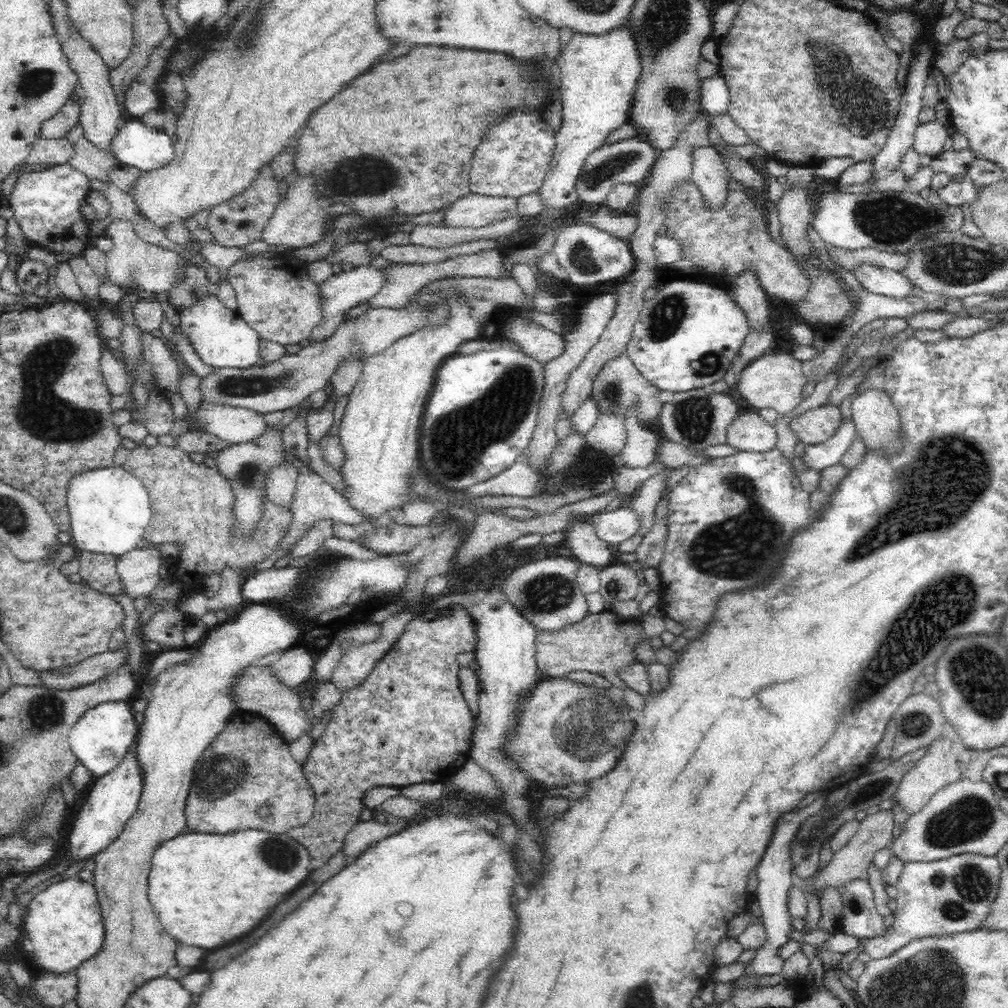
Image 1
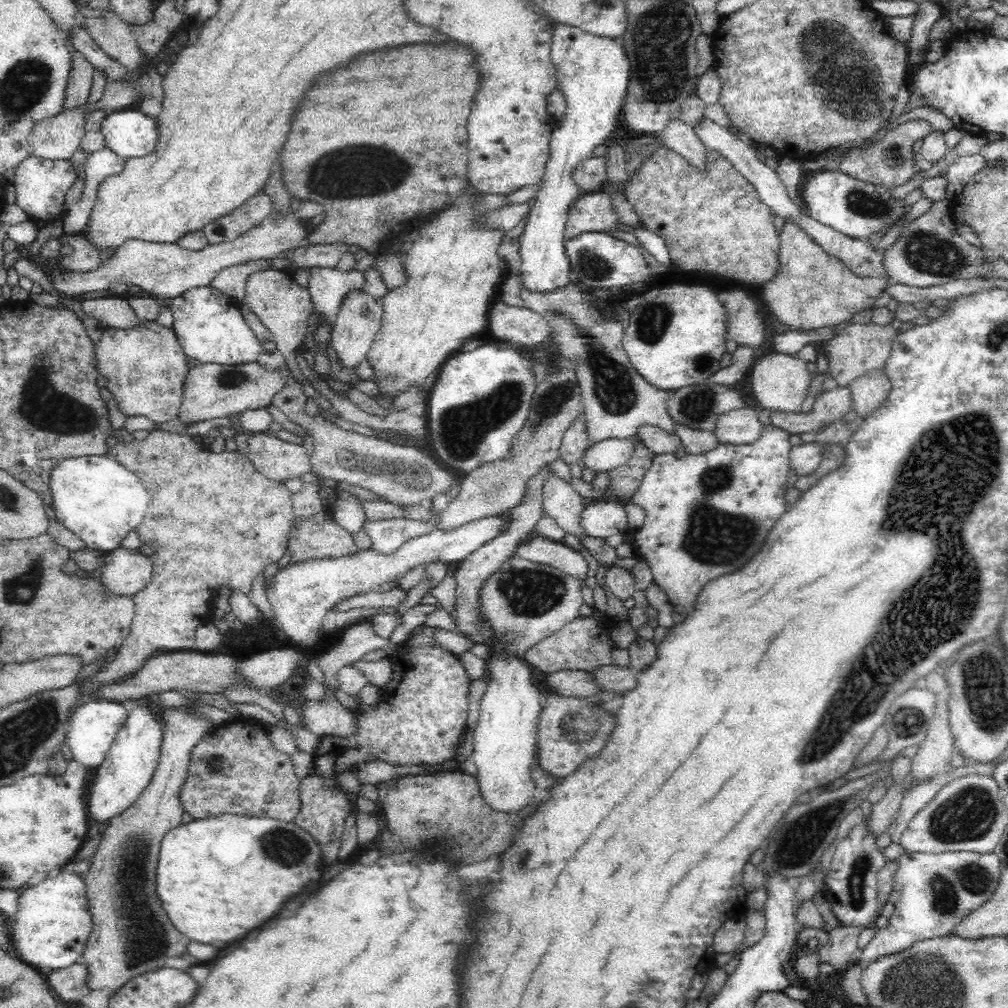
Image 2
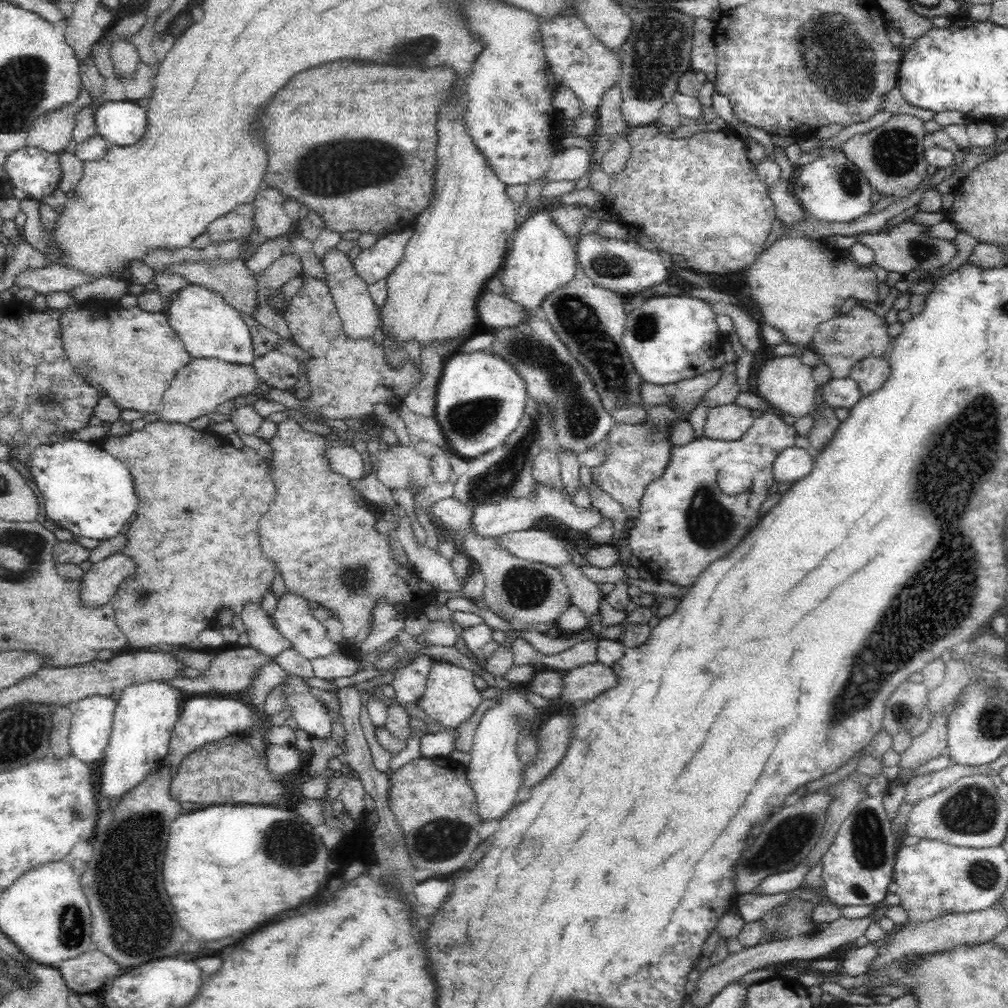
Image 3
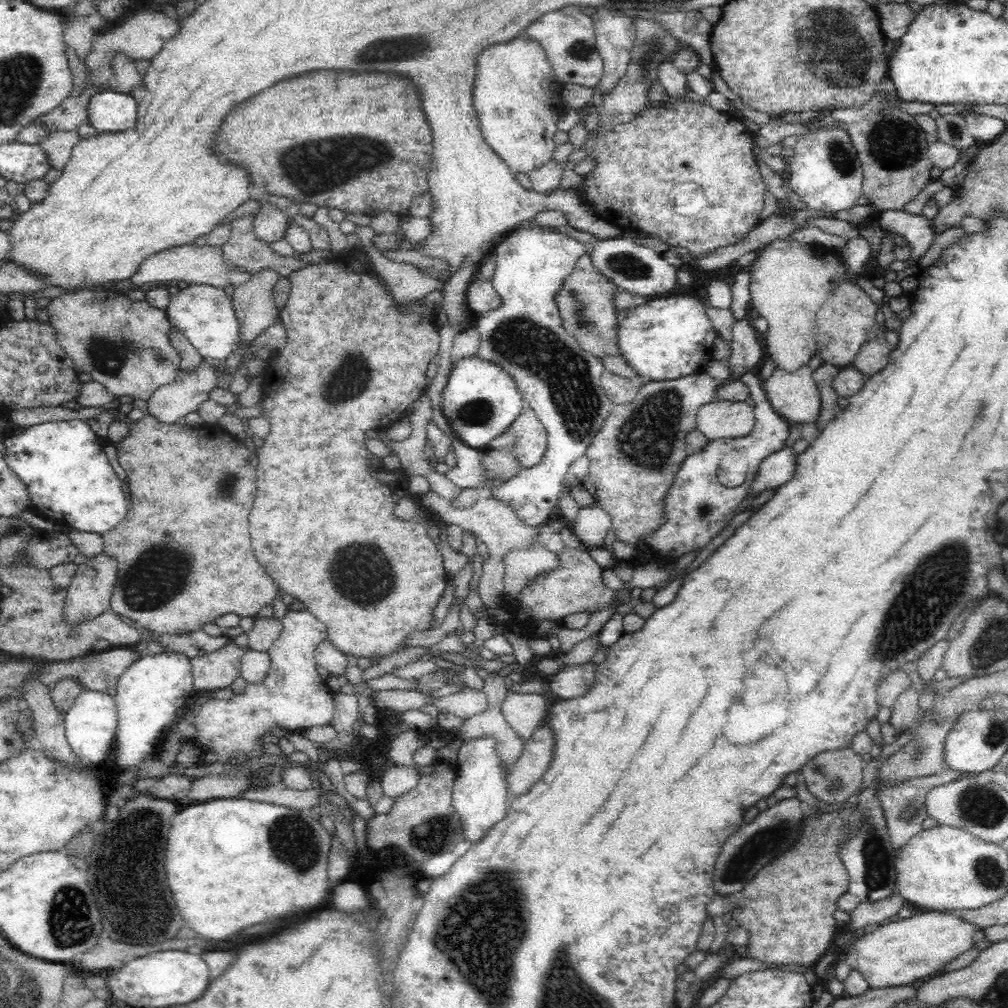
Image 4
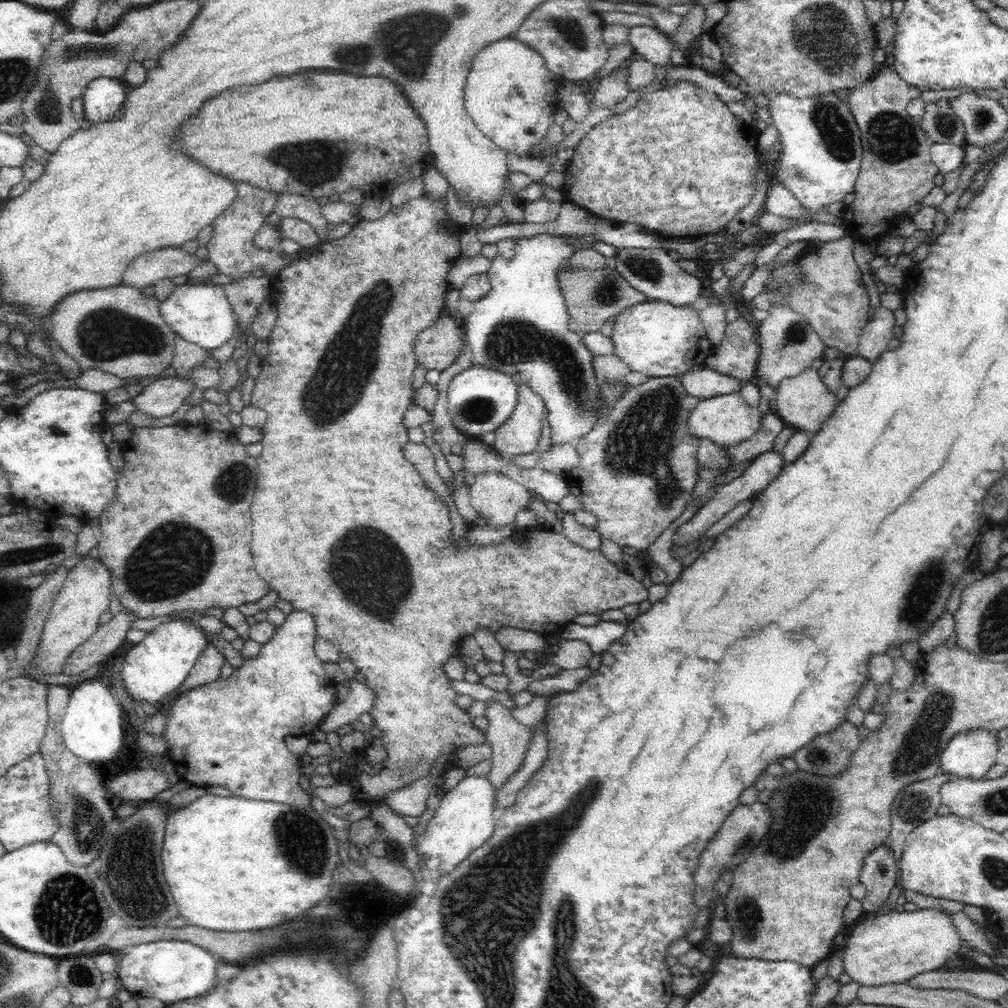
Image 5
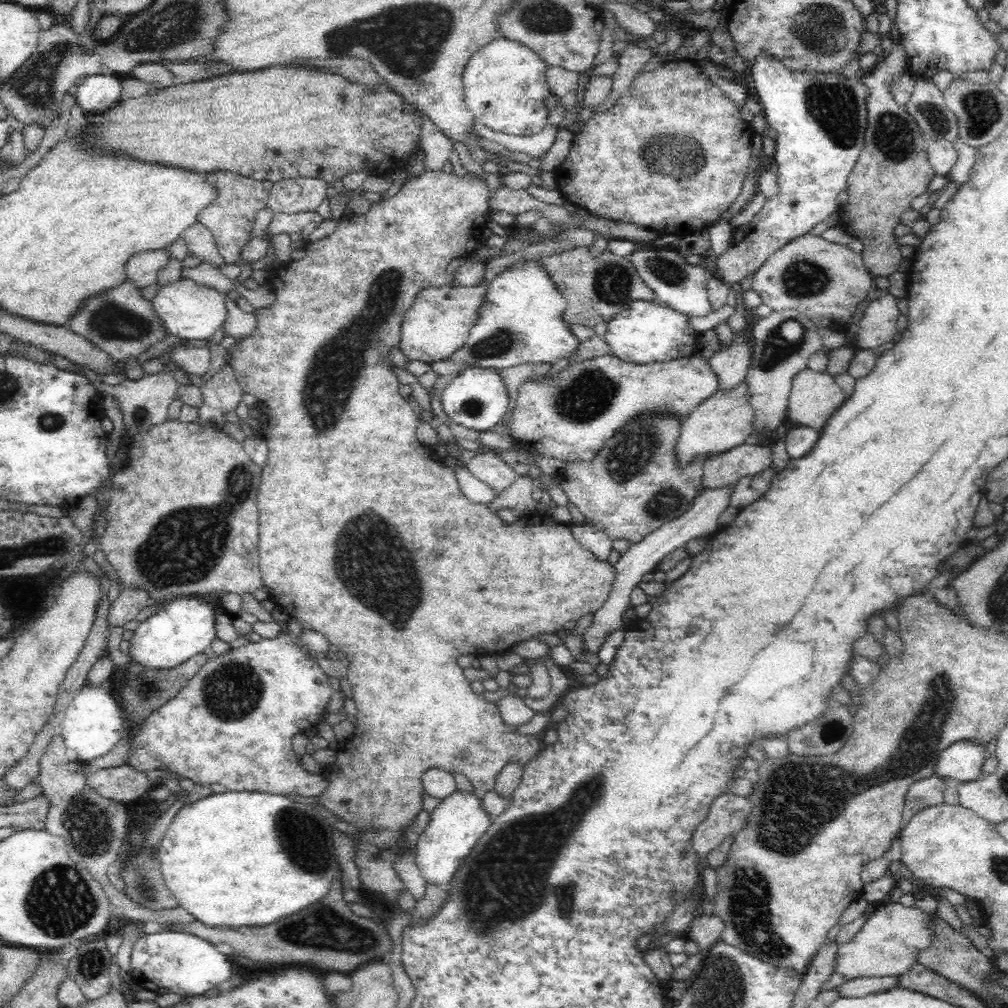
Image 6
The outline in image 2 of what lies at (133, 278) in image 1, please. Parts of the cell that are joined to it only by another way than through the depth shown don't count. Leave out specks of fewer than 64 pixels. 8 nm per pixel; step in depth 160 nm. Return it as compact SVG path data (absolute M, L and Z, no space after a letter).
M272 211L258 226L247 230L238 238L208 244L202 250L188 250L178 243L164 244L132 239L112 252L112 256L103 261L98 270L92 272L59 270L49 279L52 290L68 297L80 296L84 292L108 290L111 283L120 282L138 286L146 292L154 292L156 298L176 298L187 290L210 285L222 268L250 260L274 258L279 252L289 252L306 243L307 236L304 225L294 217L293 211L288 212L284 220L275 220Z

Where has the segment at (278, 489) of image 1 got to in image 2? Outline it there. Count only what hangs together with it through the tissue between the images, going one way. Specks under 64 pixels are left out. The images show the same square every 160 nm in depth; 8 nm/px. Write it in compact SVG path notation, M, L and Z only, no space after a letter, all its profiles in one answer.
M264 432L246 433L246 436L243 452L266 477L284 482L310 472L309 454L302 445L269 438Z

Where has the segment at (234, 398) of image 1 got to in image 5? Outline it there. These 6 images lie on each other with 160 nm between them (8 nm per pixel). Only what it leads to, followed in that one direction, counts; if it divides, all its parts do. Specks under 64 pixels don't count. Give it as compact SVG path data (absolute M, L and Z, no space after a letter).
M168 373L158 379L144 382L144 390L138 396L130 398L129 402L136 412L144 414L146 418L158 420L181 408L193 389L194 384L190 379L180 379Z

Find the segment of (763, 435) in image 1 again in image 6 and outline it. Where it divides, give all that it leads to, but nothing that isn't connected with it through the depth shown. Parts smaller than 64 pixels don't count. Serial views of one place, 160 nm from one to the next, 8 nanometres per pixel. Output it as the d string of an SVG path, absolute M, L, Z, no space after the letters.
M742 381L735 390L717 391L704 400L698 409L688 414L681 422L680 436L674 447L675 468L684 470L694 460L708 460L714 454L724 454L746 442L752 434L752 422L754 422L753 409L746 399L746 392L748 392L748 384Z

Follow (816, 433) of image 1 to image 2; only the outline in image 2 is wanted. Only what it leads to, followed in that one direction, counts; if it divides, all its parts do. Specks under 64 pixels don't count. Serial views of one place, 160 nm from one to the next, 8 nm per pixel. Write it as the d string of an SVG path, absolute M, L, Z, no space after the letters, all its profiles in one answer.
M838 386L834 390L825 390L816 398L810 413L791 413L770 409L770 422L780 429L790 429L795 434L816 433L824 426L840 421L853 409L853 399L849 386Z

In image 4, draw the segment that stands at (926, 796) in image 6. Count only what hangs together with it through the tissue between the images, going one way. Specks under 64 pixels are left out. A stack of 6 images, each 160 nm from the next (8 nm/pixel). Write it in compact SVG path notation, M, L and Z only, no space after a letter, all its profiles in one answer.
M945 767L940 772L932 774L932 776L908 779L898 786L880 790L879 801L881 810L884 812L890 843L894 849L902 849L915 834L918 834L925 827L924 822L928 817L928 805L926 805L926 796L928 796L928 792L935 786L958 780L963 776L964 773L956 772Z

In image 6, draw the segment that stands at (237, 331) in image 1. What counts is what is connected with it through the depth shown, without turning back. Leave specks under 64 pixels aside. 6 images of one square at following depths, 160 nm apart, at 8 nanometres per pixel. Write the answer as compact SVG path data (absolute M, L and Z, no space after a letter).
M185 276L173 283L159 284L158 292L151 300L151 307L166 334L186 340L210 340L216 330L222 326L227 313L223 293Z

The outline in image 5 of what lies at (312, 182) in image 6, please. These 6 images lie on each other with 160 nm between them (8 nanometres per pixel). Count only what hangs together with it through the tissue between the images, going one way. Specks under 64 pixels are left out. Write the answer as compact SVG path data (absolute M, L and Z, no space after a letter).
M290 192L277 193L272 215L276 219L290 217L306 221L318 231L318 236L322 237L320 242L326 241L324 236L328 222L316 197Z

